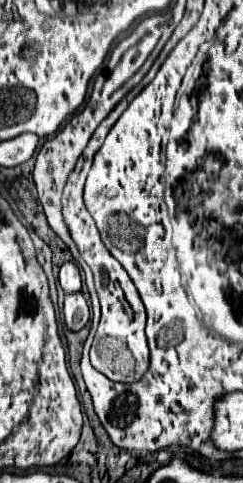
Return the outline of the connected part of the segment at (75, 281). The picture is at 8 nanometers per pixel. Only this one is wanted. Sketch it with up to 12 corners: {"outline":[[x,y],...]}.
{"outline":[[75,262],[59,270],[59,284],[69,294],[81,290],[81,276]]}

